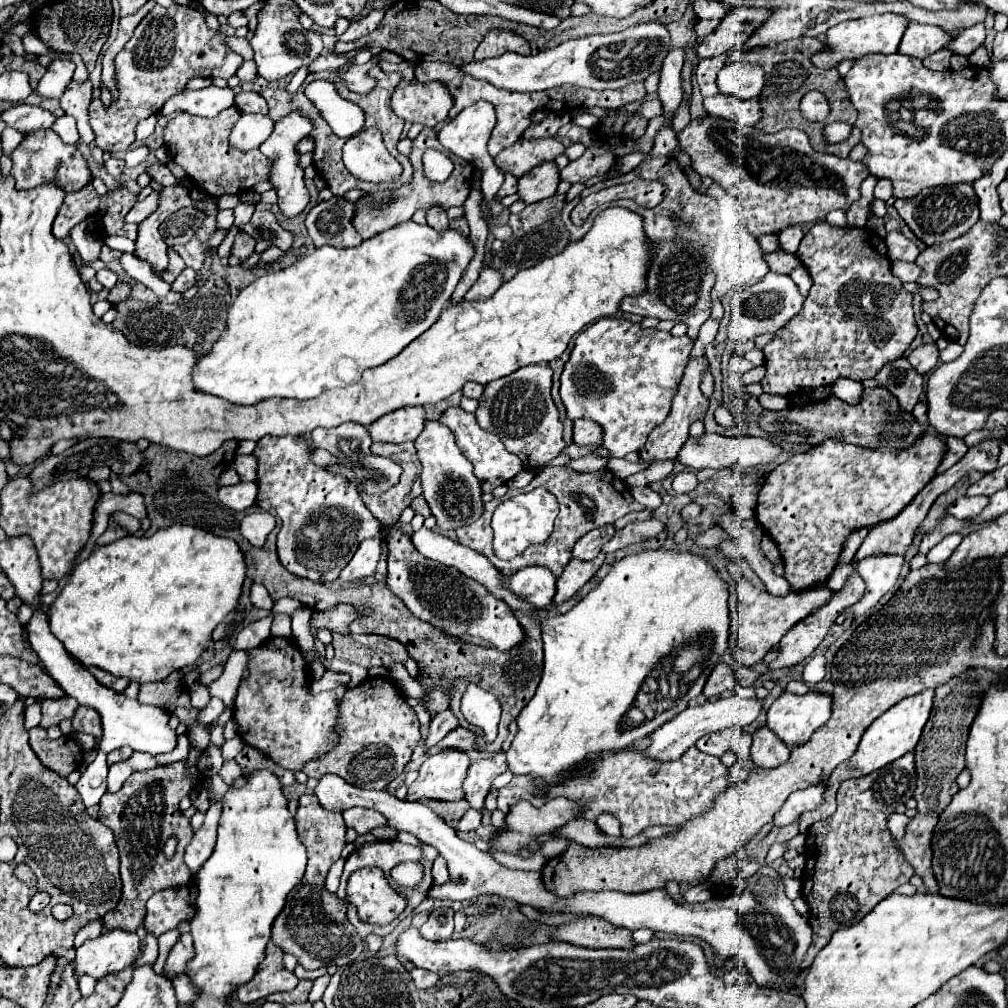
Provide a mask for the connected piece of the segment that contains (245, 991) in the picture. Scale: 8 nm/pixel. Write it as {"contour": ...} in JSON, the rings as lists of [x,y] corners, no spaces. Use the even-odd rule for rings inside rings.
{"contour":[[[273,942],[267,946],[267,956],[261,962],[257,974],[253,976],[253,980],[245,986],[241,986],[237,990],[237,998],[241,1002],[253,1004],[265,996],[269,996],[271,992],[279,992],[279,990],[293,990],[297,986],[297,976],[293,972],[289,972],[283,966],[283,950],[279,946],[273,946]]]}

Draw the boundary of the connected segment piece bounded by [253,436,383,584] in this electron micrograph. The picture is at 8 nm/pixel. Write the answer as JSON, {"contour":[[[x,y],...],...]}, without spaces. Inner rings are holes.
{"contour":[[[267,436],[253,452],[259,460],[257,506],[273,506],[283,526],[277,534],[281,564],[295,576],[329,584],[353,558],[365,538],[383,538],[381,522],[365,508],[357,486],[309,460],[309,446],[295,436]]]}

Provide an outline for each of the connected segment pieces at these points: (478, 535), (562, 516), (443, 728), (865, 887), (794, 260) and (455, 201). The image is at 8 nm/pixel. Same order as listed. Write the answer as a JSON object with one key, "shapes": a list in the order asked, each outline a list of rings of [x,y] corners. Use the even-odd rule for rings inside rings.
{"shapes":[[[[508,489],[507,493],[502,498],[493,498],[491,502],[487,502],[483,506],[483,514],[477,522],[469,524],[469,526],[463,526],[463,528],[457,528],[457,542],[467,546],[467,548],[473,548],[481,554],[485,554],[493,566],[497,566],[497,556],[493,554],[493,546],[491,546],[491,540],[493,540],[493,530],[491,530],[491,516],[499,503],[504,502],[510,497],[516,495],[518,491],[514,489]]],[[[553,466],[553,468],[545,468],[543,472],[535,474],[535,478],[527,485],[527,490],[533,490],[537,486],[547,488],[551,494],[557,496],[559,500],[559,516],[555,520],[555,530],[549,538],[549,542],[545,546],[537,546],[537,548],[529,548],[529,564],[539,564],[549,568],[555,576],[561,576],[567,562],[571,560],[571,552],[575,542],[587,534],[589,530],[597,528],[597,526],[605,526],[605,524],[613,524],[617,518],[633,512],[633,510],[641,510],[643,506],[637,504],[631,496],[631,490],[625,482],[619,482],[611,470],[601,468],[593,474],[579,474],[579,472],[571,472],[565,466]]],[[[445,710],[437,718],[433,718],[431,728],[429,728],[429,736],[427,736],[427,742],[425,742],[425,750],[433,748],[445,734],[449,734],[451,730],[455,730],[457,726],[459,726],[459,720],[453,714],[453,710]]],[[[909,752],[865,778],[841,782],[837,792],[837,812],[829,820],[815,822],[809,828],[801,894],[809,904],[813,942],[801,968],[811,966],[813,958],[829,942],[835,930],[861,922],[883,898],[897,886],[909,882],[915,874],[901,850],[897,850],[897,840],[887,828],[889,816],[897,806],[913,798],[915,788],[915,754]]],[[[785,250],[765,254],[765,260],[767,260],[771,272],[779,272],[779,274],[791,274],[791,270],[801,266],[799,256],[791,254],[791,252],[785,252]]],[[[423,128],[423,132],[413,140],[413,150],[409,154],[409,160],[415,168],[415,174],[413,174],[413,182],[409,186],[401,186],[397,188],[395,192],[377,192],[377,194],[367,194],[363,196],[361,200],[357,200],[357,206],[355,206],[355,218],[353,218],[353,226],[357,228],[357,232],[361,234],[363,240],[371,238],[373,234],[379,234],[381,230],[387,230],[389,226],[395,226],[395,224],[401,224],[401,222],[407,222],[411,220],[411,216],[415,214],[415,210],[419,208],[429,208],[433,204],[441,204],[443,208],[449,208],[449,206],[461,206],[471,190],[471,180],[473,180],[473,174],[475,174],[475,166],[471,162],[465,162],[463,158],[457,158],[457,156],[451,156],[453,164],[455,164],[455,170],[451,172],[451,176],[447,178],[447,182],[433,182],[429,180],[425,174],[423,174],[423,162],[421,162],[421,156],[427,148],[435,148],[443,154],[447,154],[447,150],[441,146],[441,142],[437,142],[437,132],[433,128]]]]}

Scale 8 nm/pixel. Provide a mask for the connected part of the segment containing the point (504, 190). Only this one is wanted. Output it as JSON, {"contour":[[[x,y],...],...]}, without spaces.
{"contour":[[[505,174],[505,180],[497,192],[497,198],[507,196],[507,194],[515,194],[517,192],[517,178],[513,178],[513,174]]]}

